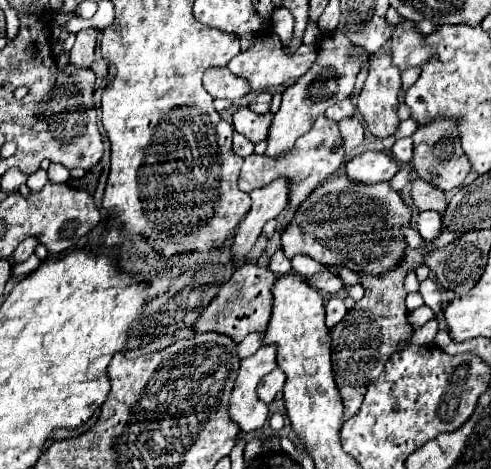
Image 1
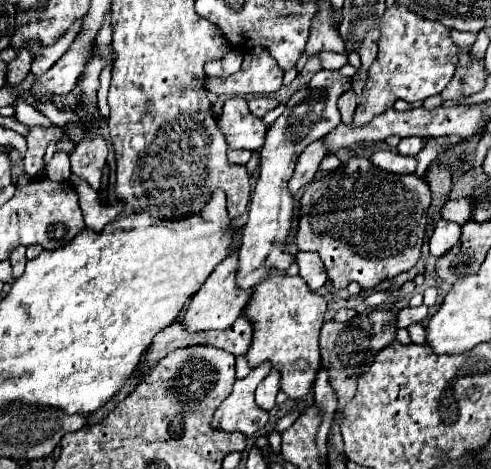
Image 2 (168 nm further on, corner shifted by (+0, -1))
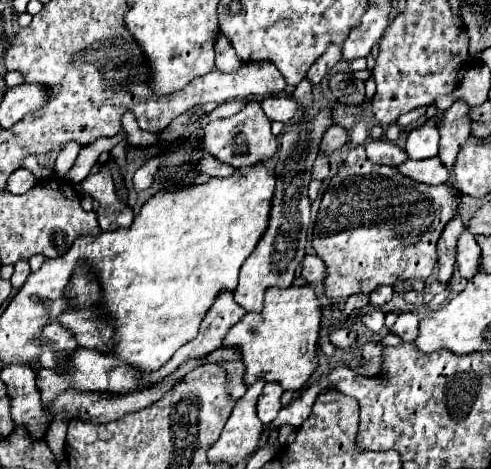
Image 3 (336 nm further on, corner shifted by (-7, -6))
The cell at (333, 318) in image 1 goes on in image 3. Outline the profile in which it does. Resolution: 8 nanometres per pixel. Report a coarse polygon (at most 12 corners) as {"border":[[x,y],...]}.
{"border":[[378,309],[364,313],[362,324],[373,332],[384,326],[385,314]]}

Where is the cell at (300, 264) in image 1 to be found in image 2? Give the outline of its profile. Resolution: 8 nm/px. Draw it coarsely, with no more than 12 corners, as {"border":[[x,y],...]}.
{"border":[[319,71],[269,127],[237,263],[237,287],[295,257],[289,177],[341,123],[351,89]]}

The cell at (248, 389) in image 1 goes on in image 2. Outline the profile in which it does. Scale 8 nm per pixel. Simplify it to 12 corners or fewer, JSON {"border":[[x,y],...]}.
{"border":[[269,363],[237,379],[217,407],[211,425],[227,433],[253,435],[269,413],[255,403],[255,389]]}

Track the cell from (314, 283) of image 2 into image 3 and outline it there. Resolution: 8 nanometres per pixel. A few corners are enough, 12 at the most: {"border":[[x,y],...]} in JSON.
{"border":[[306,256],[302,276],[308,284],[324,284],[326,264]]}

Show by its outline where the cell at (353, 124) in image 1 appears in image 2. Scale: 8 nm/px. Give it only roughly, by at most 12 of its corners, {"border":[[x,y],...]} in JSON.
{"border":[[401,5],[381,17],[379,55],[355,111],[367,125],[397,99],[453,79],[451,27]]}

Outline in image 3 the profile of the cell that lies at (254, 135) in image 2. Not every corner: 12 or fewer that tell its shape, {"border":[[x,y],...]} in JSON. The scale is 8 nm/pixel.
{"border":[[260,102],[210,122],[202,146],[226,164],[270,160],[278,140]]}

